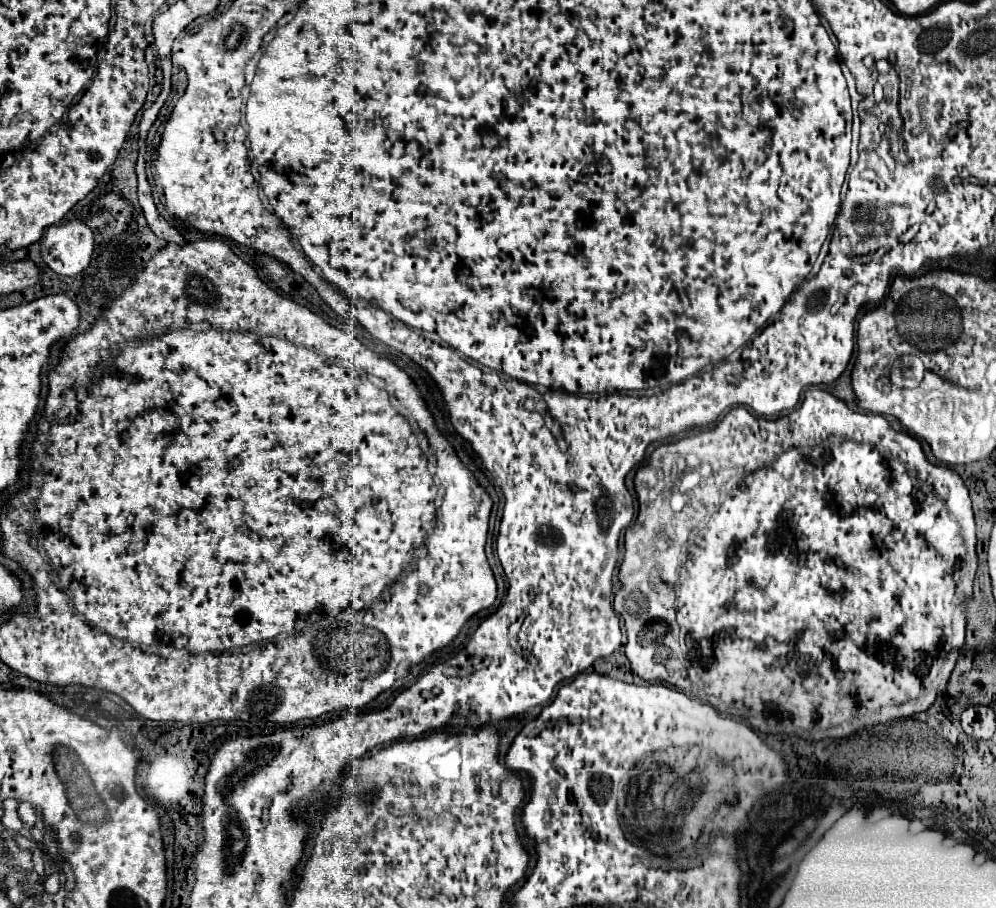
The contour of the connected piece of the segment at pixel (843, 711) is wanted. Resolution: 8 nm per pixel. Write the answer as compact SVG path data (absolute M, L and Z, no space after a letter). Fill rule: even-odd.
M811 389L805 393L805 398L801 403L801 407L793 410L791 413L791 427L789 427L789 417L779 417L779 419L765 419L765 417L755 417L751 415L745 407L735 407L731 409L723 421L719 421L713 429L700 430L692 435L688 435L677 443L667 443L667 445L659 445L649 461L645 465L641 465L635 473L635 491L637 491L637 499L639 499L639 515L635 525L631 525L625 533L625 555L623 555L623 563L619 567L619 591L615 593L615 611L623 617L625 621L625 629L627 629L627 645L625 645L625 655L631 663L631 671L641 677L643 681L667 681L675 687L679 687L679 691L689 693L691 697L697 697L699 701L711 703L717 711L727 713L727 715L735 715L735 717L743 717L745 721L751 723L753 729L761 731L761 733L771 733L771 735L797 735L803 737L807 741L823 741L823 739L843 739L853 735L859 729L871 729L875 725L887 725L891 721L897 719L907 719L913 717L915 713L923 713L929 711L929 707L935 703L937 695L943 693L947 689L951 671L955 669L955 663L959 659L959 653L965 645L965 631L967 631L967 605L971 603L971 595L973 595L973 579L975 579L975 569L977 569L977 551L975 551L975 519L973 519L973 509L971 509L971 499L969 499L969 491L963 483L963 479L959 477L959 473L955 473L953 469L945 467L945 465L935 465L931 463L925 453L921 443L911 437L905 431L895 431L891 427L891 423L883 417L883 415L875 415L875 413L857 413L853 409L849 409L845 405L845 401L833 397L827 391L821 389ZM949 501L957 501L957 511L953 505L949 505ZM655 627L665 627L665 633L653 633Z

